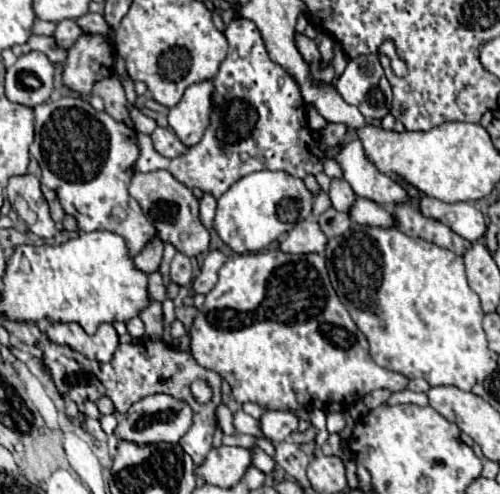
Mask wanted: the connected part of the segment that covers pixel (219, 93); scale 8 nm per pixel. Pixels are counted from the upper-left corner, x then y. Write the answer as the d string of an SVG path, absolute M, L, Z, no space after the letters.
M238 16L226 26L224 36L228 40L228 56L212 80L212 114L204 138L186 154L178 158L164 158L152 148L150 136L138 132L140 156L134 164L134 172L168 170L184 186L200 188L214 198L220 198L234 182L256 170L282 170L302 180L308 174L316 176L322 172L324 160L334 160L342 146L320 150L320 144L308 128L306 108L298 84L282 66L268 58L256 24Z

